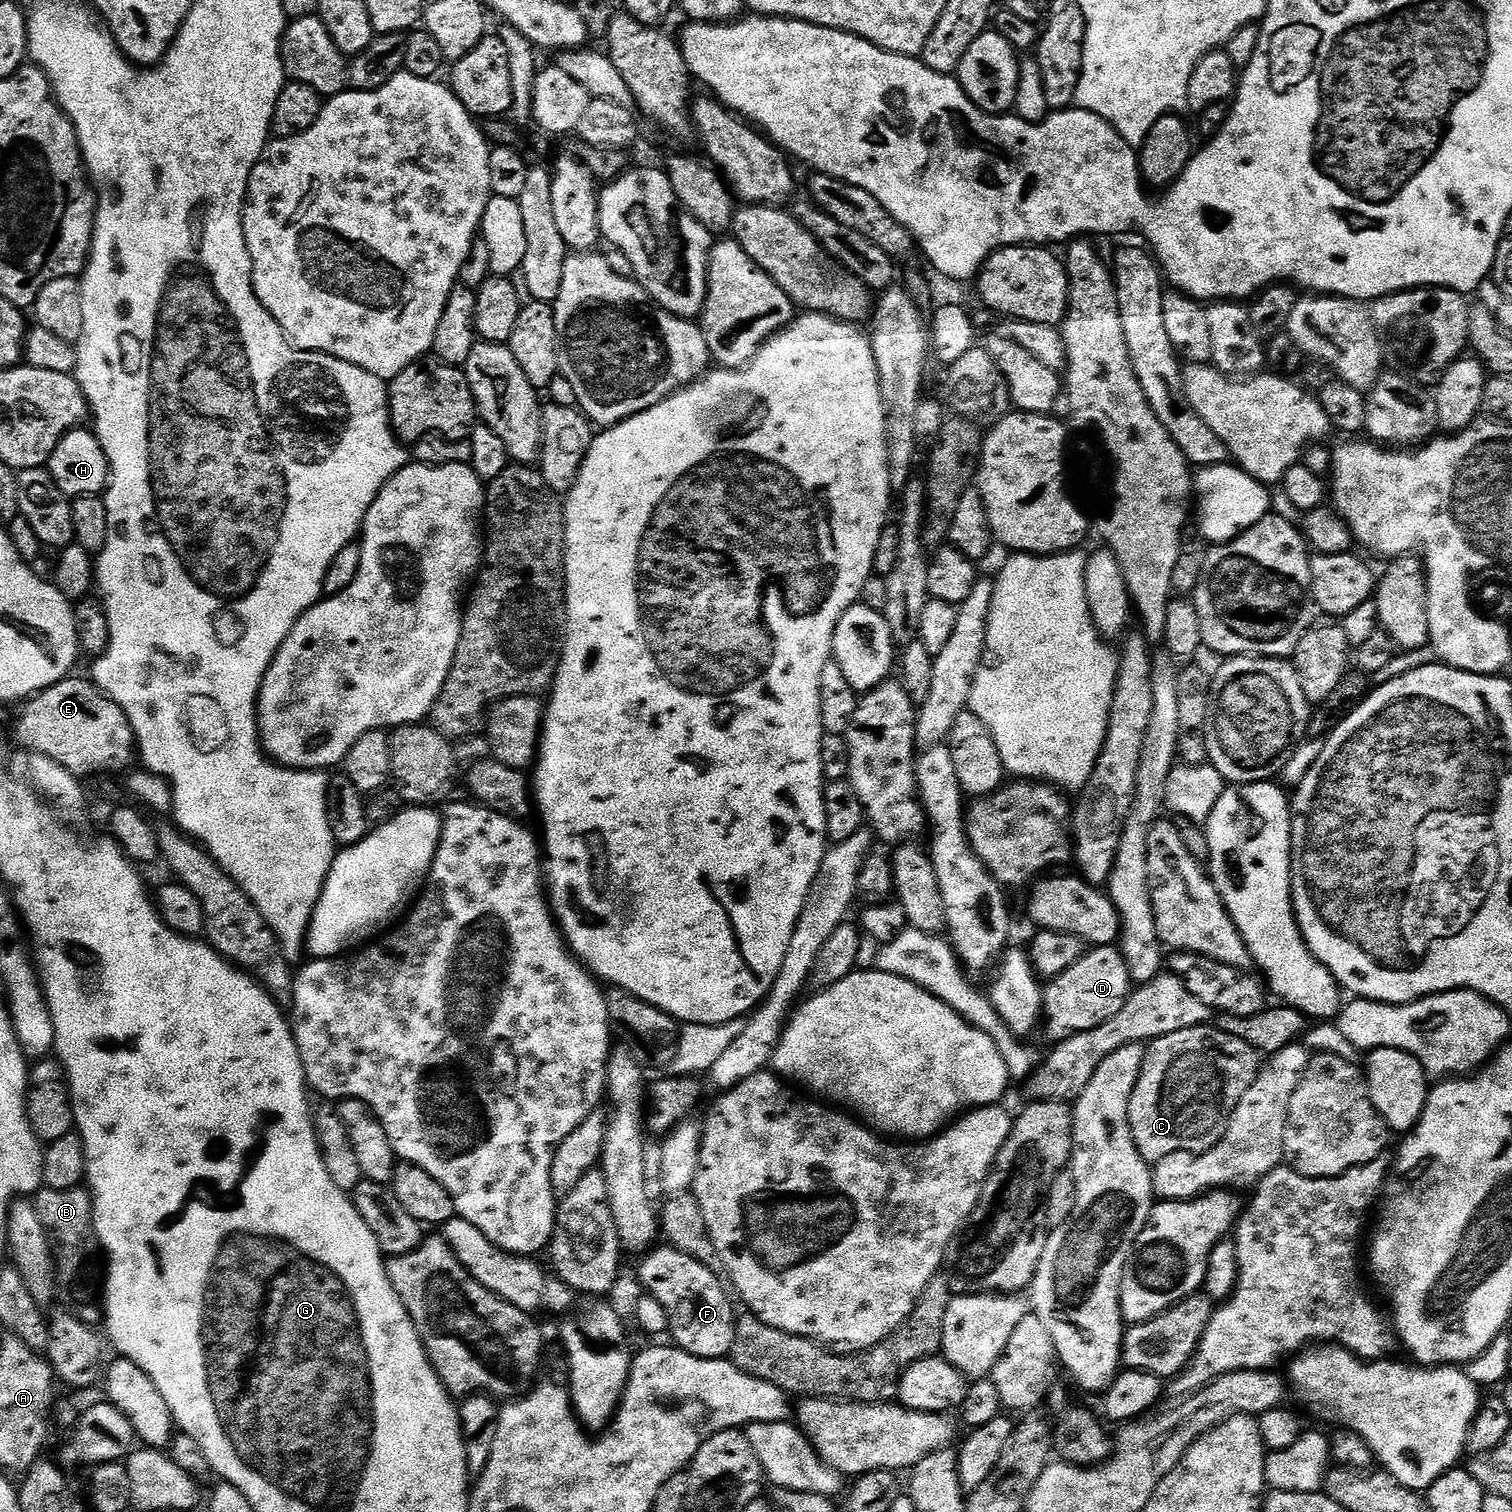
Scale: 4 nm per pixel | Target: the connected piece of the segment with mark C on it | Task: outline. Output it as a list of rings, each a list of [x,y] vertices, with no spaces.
[[[1201,1026],[1190,1030],[1178,1030],[1147,1045],[1142,1062],[1142,1074],[1138,1074],[1138,1086],[1130,1094],[1130,1130],[1142,1158],[1154,1165],[1166,1154],[1179,1152],[1209,1152],[1226,1134],[1230,1118],[1242,1102],[1242,1094],[1250,1090],[1254,1078],[1260,1073],[1262,1060],[1258,1052],[1246,1042],[1224,1033],[1217,1026]]]

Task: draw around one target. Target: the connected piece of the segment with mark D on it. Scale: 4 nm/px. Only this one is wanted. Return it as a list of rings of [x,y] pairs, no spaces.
[[[1089,947],[1084,956],[1078,958],[1074,966],[1070,966],[1070,970],[1062,970],[1062,974],[1047,981],[1044,988],[1042,1032],[1052,1039],[1053,1045],[1057,1045],[1086,1030],[1094,1030],[1102,1026],[1102,1022],[1110,1022],[1110,1018],[1114,1018],[1114,1014],[1126,1006],[1133,991],[1130,970],[1126,970],[1126,962],[1119,947]]]

